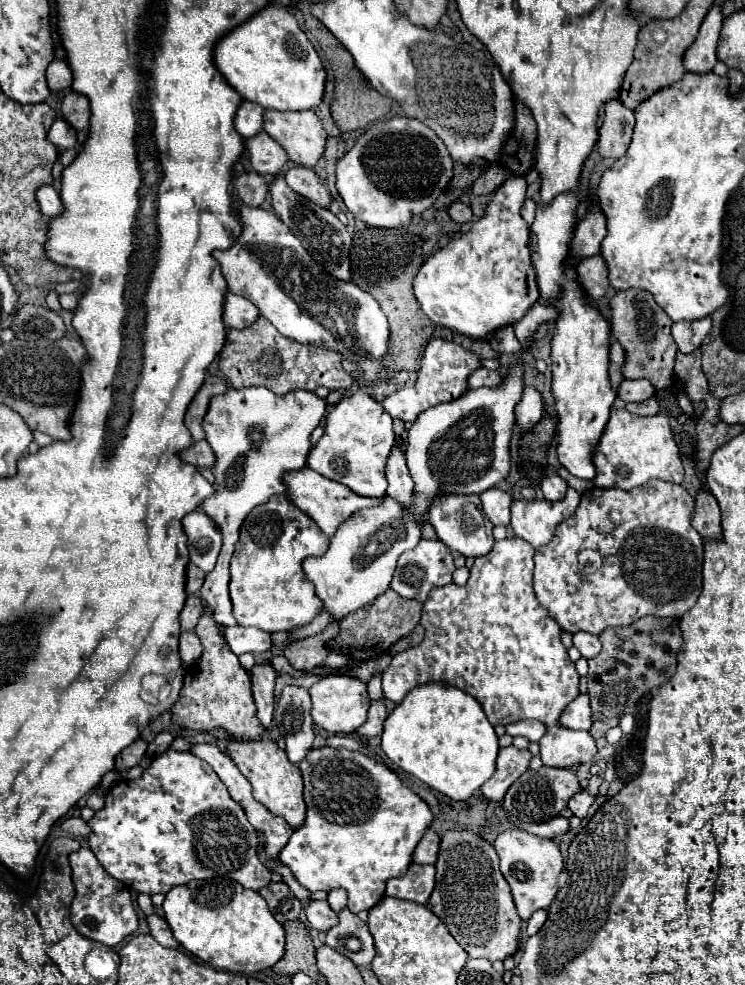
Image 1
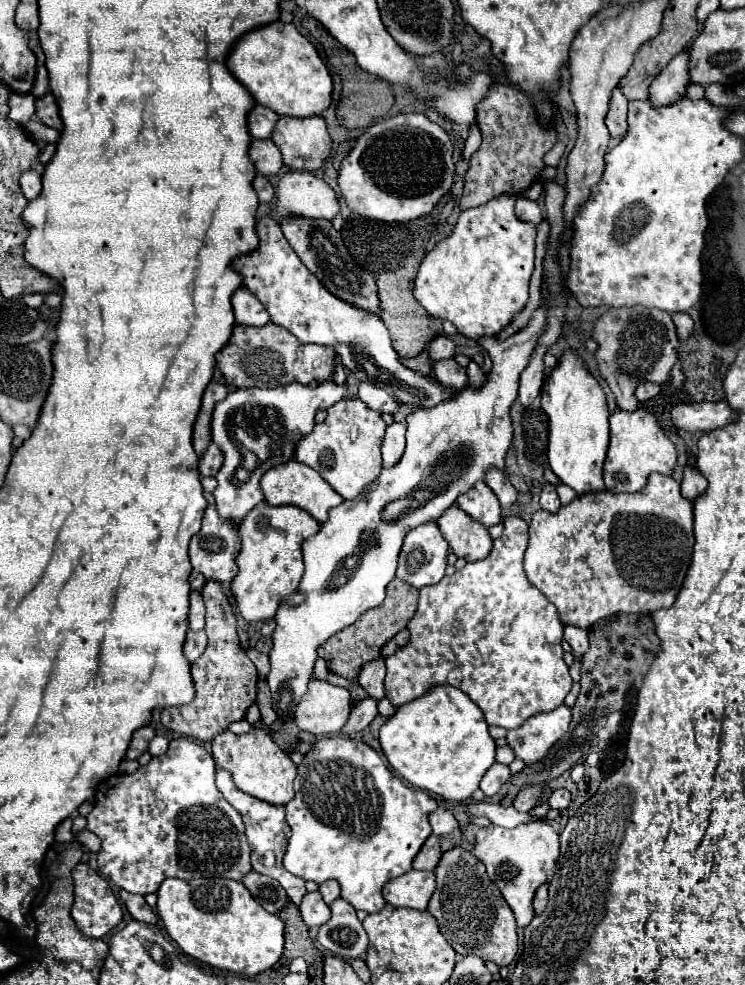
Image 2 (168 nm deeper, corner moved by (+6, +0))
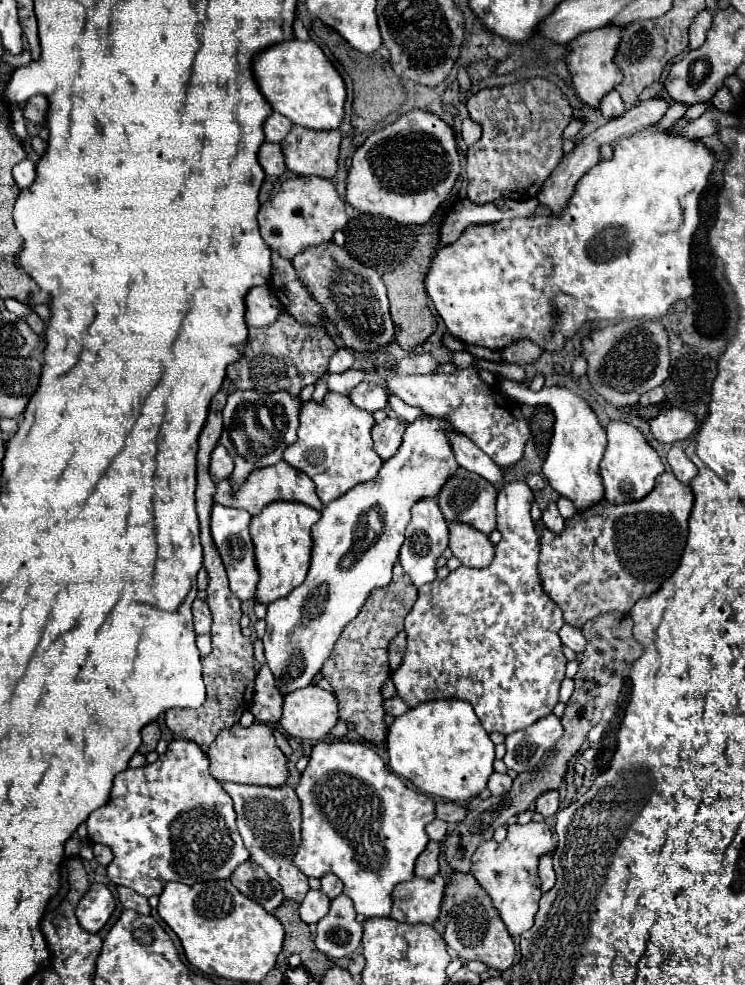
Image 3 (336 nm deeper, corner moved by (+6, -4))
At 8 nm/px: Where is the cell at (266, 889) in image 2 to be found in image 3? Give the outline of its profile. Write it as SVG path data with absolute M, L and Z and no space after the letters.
M245 860L237 870L229 876L229 882L251 900L259 902L267 912L273 912L283 902L283 892L279 882L271 880L267 872L251 860Z

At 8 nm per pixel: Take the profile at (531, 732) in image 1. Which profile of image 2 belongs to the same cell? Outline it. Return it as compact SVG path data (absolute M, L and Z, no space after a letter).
M559 706L553 712L535 714L527 718L519 728L509 730L507 742L515 750L515 756L521 758L525 764L533 764L541 760L547 750L565 736L571 724L573 710L569 706Z

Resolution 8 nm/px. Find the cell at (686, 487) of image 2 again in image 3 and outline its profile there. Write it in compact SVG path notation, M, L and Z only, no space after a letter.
M673 446L673 448L667 452L667 462L669 462L673 474L677 476L677 480L683 482L683 484L689 484L691 478L697 474L695 464L685 456L685 452L683 452L679 446Z

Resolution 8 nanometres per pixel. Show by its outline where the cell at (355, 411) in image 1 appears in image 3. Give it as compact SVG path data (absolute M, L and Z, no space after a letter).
M327 392L323 402L301 402L297 442L285 448L283 460L313 480L323 506L327 506L353 486L373 480L383 466L383 460L373 450L373 424L375 420L369 412L353 406L353 402L341 394Z

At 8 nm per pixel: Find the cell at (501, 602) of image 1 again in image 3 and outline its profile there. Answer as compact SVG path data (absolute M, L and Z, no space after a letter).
M519 480L517 482L505 482L497 492L497 530L503 534L503 540L495 546L493 562L487 568L481 568L481 570L459 566L445 580L433 580L431 584L425 584L425 586L419 588L419 598L415 600L411 612L405 618L407 650L405 650L401 666L391 676L391 680L395 682L399 698L403 698L411 708L419 706L421 702L429 702L429 700L449 700L449 698L465 700L475 708L483 728L489 734L491 732L501 732L501 734L507 736L511 732L517 732L517 730L523 730L523 728L531 726L539 718L549 716L553 712L555 704L559 702L559 686L561 686L561 680L565 678L565 664L567 664L567 658L563 656L563 644L559 640L559 630L565 622L563 622L561 608L545 594L545 590L541 586L539 568L537 568L537 564L539 564L539 534L535 532L535 526L533 526L533 520L531 520L533 500L535 500L535 494L531 492L531 488L525 482L519 482Z

